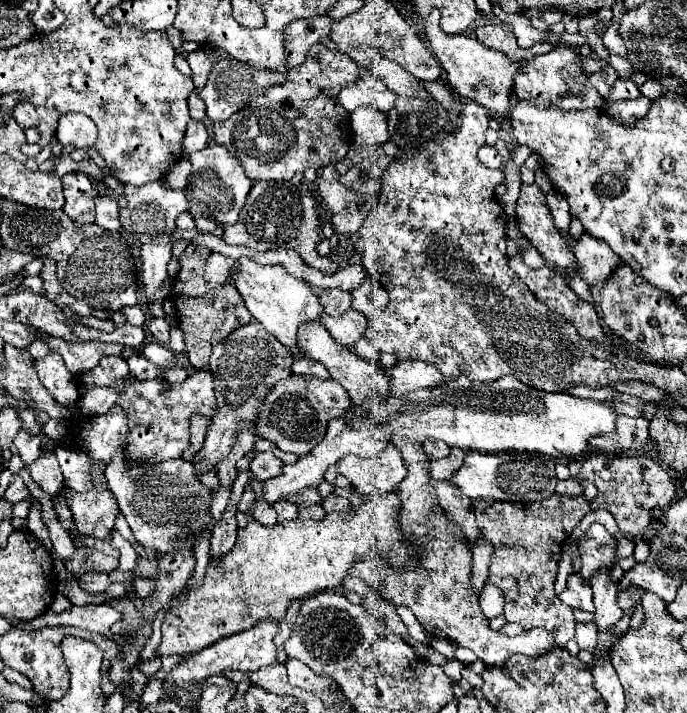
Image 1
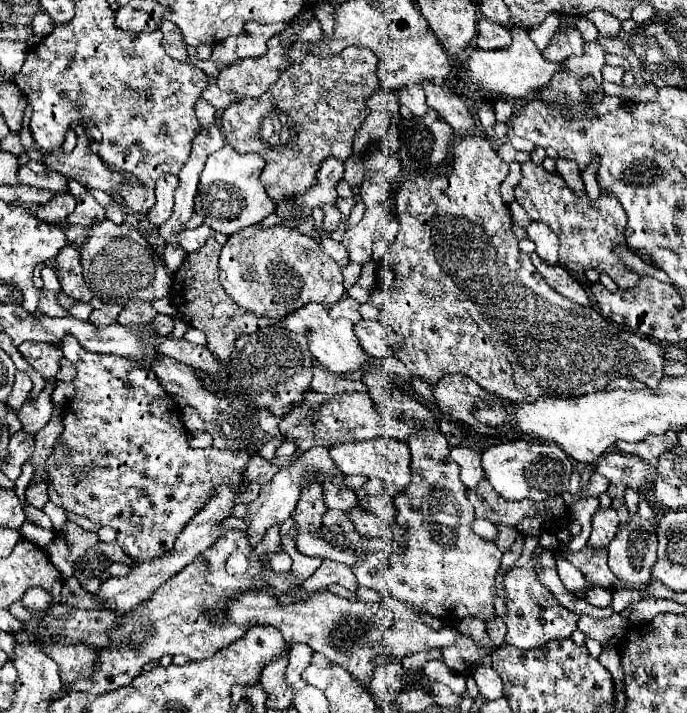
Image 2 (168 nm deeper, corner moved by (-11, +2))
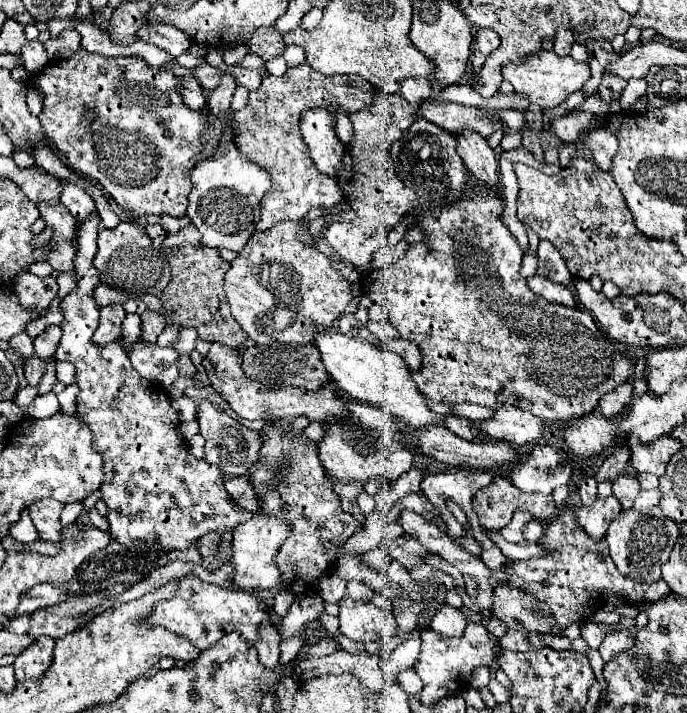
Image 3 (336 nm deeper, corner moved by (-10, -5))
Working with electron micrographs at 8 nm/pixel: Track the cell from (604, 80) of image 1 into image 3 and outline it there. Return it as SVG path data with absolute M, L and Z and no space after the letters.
M605 73L602 78L602 85L600 85L600 95L602 99L609 105L609 111L611 114L619 113L622 109L620 106L620 98L624 88L627 85L627 81L616 75L610 75Z

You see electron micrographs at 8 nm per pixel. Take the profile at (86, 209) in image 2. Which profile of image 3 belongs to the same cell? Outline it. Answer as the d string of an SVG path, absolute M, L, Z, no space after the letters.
M96 213L88 215L84 221L76 225L76 237L70 241L76 249L74 257L74 273L78 289L66 295L60 301L60 309L64 313L62 325L62 339L56 351L56 359L70 361L76 367L76 385L80 389L76 397L76 419L82 419L94 435L94 445L104 455L104 481L100 487L102 501L108 507L106 519L110 523L110 535L114 541L132 547L138 543L148 545L156 553L170 553L170 551L186 551L190 545L208 533L218 531L226 533L234 529L238 523L244 523L252 517L250 511L242 511L242 507L234 507L230 503L230 495L226 495L224 483L226 475L218 471L218 467L208 465L204 459L196 459L188 453L184 439L178 433L178 415L172 409L170 397L162 387L152 385L148 379L142 379L138 371L132 367L130 357L117 341L106 347L94 347L92 333L98 325L98 305L92 299L94 287L100 283L98 271L92 267L92 259L96 255L96 237L100 229L100 219Z

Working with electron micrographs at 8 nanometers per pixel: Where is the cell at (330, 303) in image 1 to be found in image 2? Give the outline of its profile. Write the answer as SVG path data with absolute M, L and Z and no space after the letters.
M345 296L339 304L329 308L329 314L331 314L331 318L347 318L353 324L357 324L361 320L361 314L359 314L357 308L359 308L359 302L355 302L353 298Z

